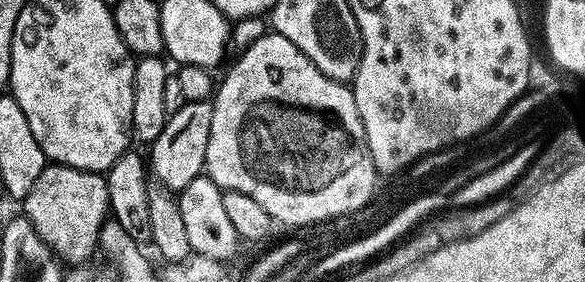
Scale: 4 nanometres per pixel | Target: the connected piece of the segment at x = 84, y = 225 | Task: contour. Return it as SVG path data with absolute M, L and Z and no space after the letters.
M51 163L28 190L24 215L32 222L36 234L66 266L87 263L98 248L98 235L110 216L106 177L100 172L81 172L67 164Z

